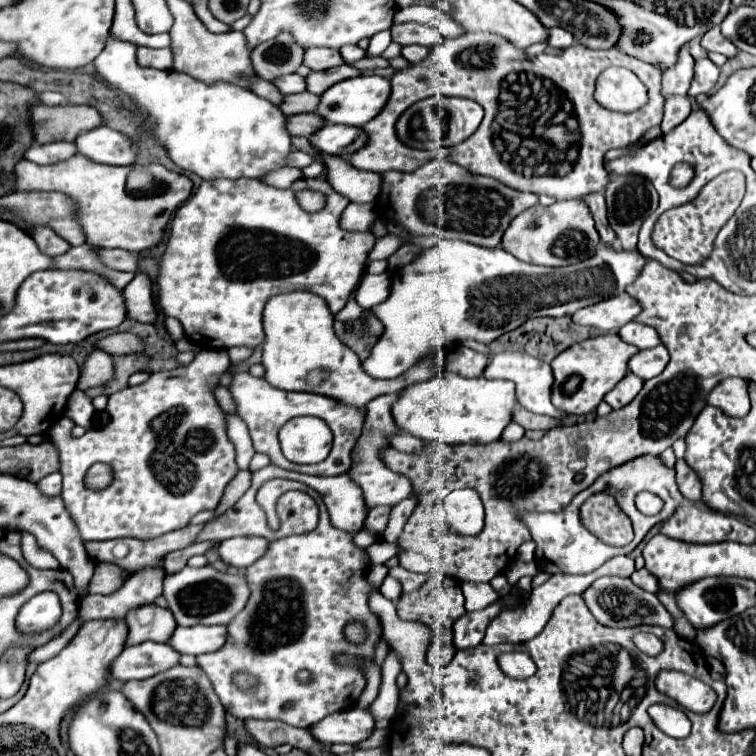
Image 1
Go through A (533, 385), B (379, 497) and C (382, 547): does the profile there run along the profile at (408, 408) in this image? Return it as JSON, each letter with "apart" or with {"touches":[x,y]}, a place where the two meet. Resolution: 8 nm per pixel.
{"A":{"touches":[505,379]},"B":{"touches":[392,415]},"C":"apart"}

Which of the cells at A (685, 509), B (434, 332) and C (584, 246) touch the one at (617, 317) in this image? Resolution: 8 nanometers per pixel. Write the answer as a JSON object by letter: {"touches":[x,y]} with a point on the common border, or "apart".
{"A":"apart","B":{"touches":[597,302]},"C":"apart"}

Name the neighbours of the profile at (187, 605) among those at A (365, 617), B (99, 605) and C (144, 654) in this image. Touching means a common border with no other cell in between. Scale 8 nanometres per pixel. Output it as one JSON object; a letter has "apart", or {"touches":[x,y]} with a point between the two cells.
{"A":{"touches":[248,597]},"B":{"touches":[162,583]},"C":"apart"}

